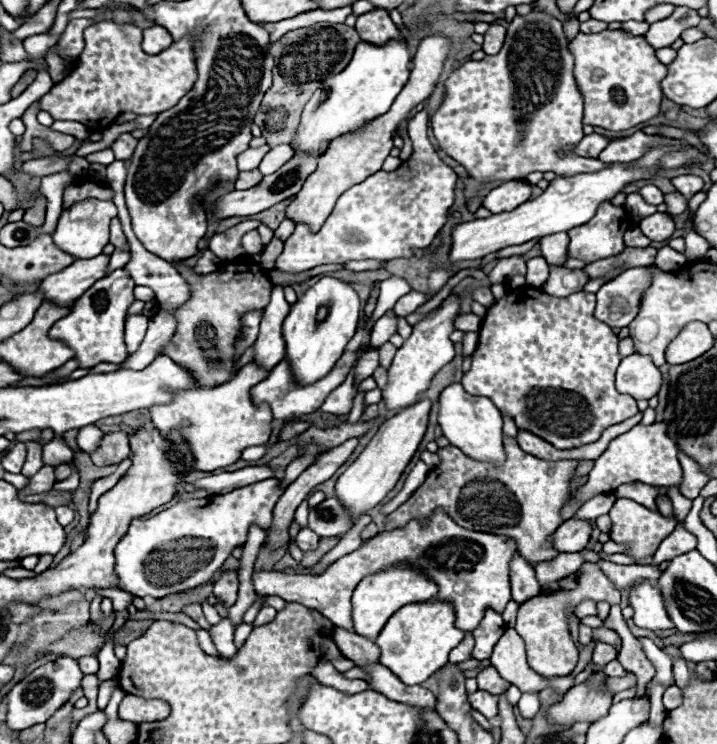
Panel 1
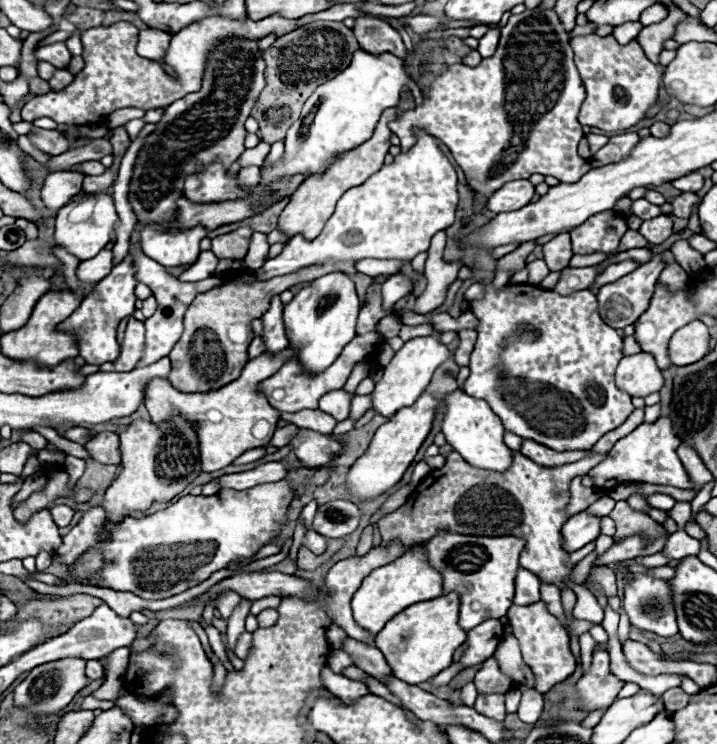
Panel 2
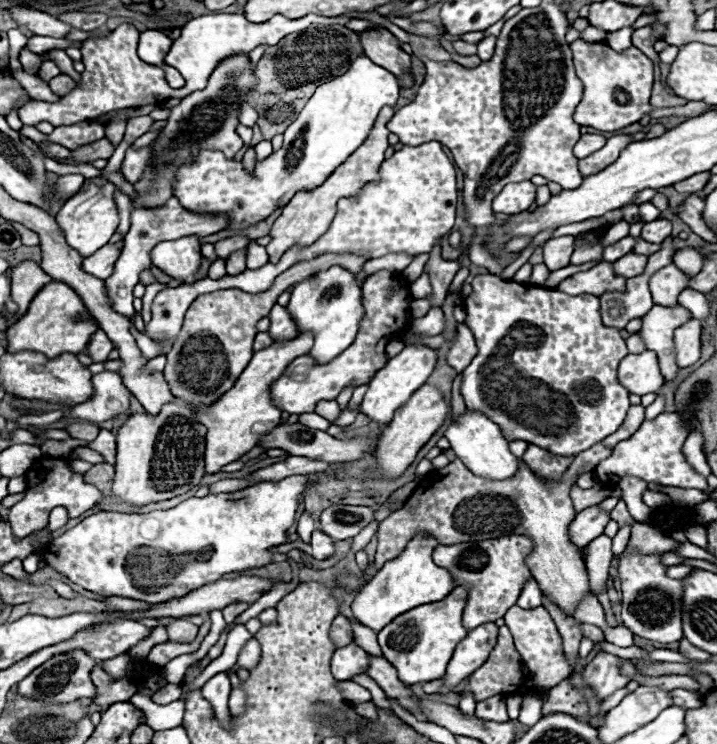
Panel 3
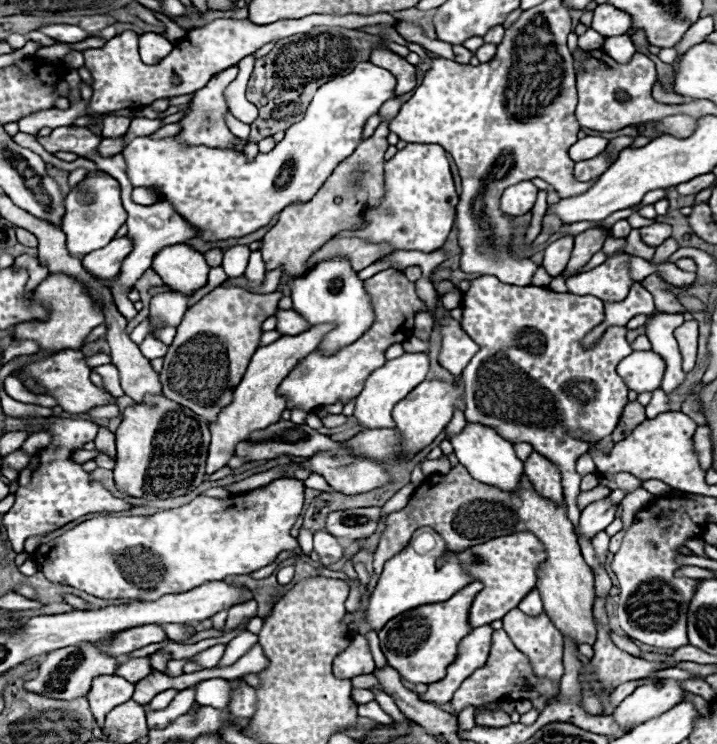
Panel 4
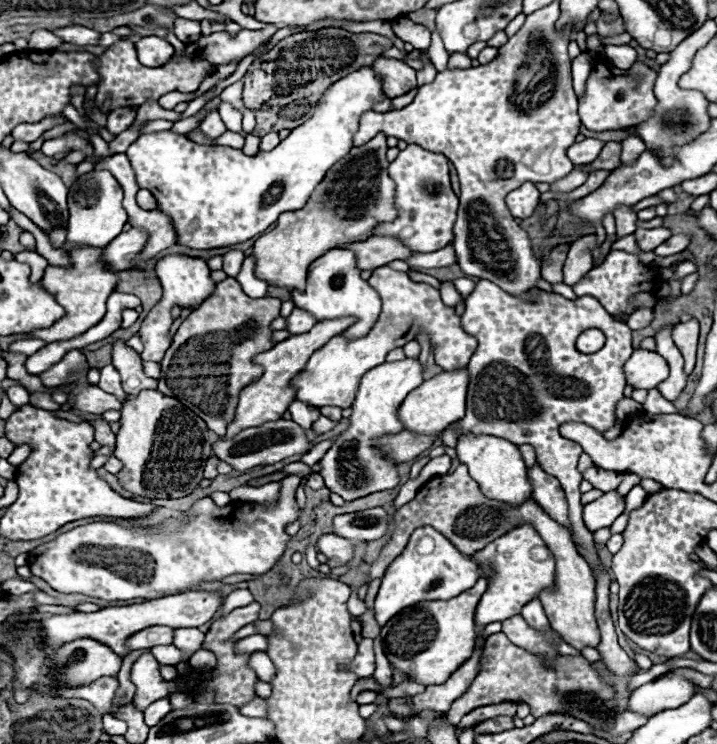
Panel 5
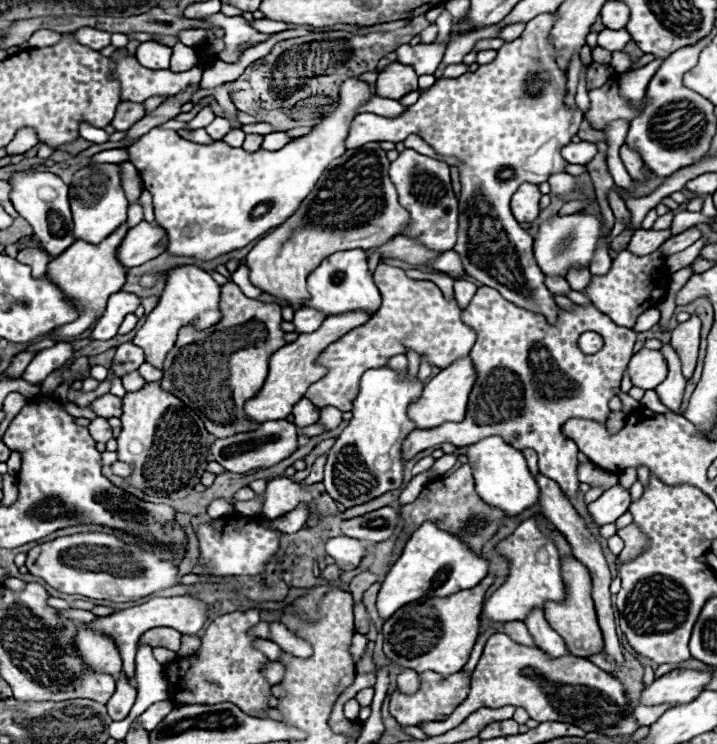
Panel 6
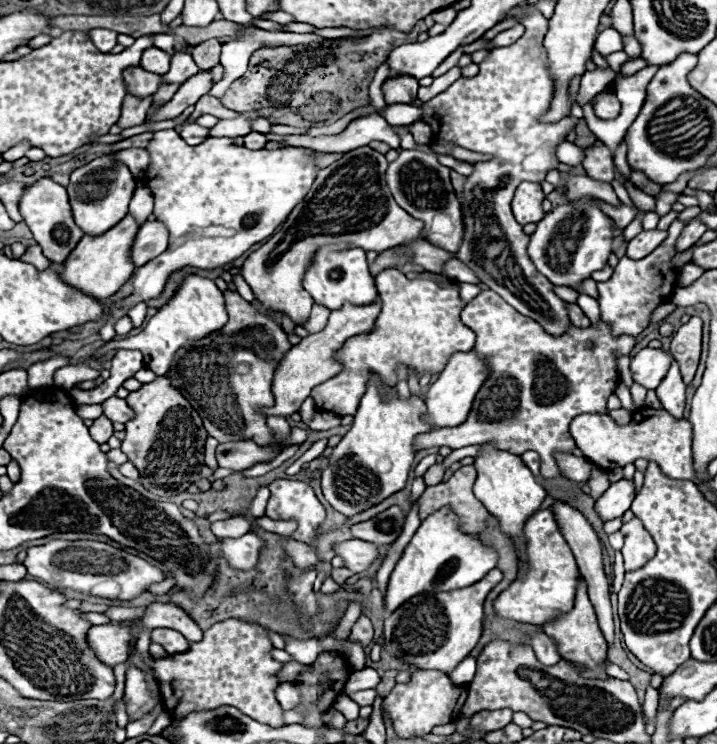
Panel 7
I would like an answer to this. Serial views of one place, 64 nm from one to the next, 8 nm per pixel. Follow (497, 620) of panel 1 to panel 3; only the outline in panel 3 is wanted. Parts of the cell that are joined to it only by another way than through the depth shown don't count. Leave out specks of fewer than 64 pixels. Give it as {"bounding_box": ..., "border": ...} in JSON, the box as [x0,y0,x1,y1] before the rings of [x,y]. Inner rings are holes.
{"bounding_box":[434,622,498,694],"border":[[[486,622],[474,630],[468,632],[466,638],[462,638],[456,646],[456,652],[448,664],[444,684],[434,694],[448,694],[458,686],[464,678],[468,678],[474,670],[478,670],[492,652],[496,644],[498,626],[494,622]]]}

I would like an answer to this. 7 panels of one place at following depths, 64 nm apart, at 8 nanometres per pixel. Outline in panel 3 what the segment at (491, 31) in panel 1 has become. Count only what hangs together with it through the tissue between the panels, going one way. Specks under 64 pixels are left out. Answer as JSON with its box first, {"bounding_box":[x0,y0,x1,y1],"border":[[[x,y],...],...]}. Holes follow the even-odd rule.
{"bounding_box":[478,38,496,60],"border":[[[484,38],[478,44],[478,58],[480,60],[490,60],[494,54],[494,46],[496,46],[496,38]]]}

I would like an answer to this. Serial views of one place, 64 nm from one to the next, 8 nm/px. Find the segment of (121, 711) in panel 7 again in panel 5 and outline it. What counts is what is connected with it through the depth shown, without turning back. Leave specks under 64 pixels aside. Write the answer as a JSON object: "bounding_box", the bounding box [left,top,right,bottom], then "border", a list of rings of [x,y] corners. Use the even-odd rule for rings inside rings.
{"bounding_box":[110,648,151,714],"border":[[[151,648],[133,650],[128,656],[123,658],[121,669],[116,676],[119,681],[120,688],[114,699],[114,704],[111,708],[110,714],[116,713],[120,707],[125,706],[133,701],[136,692],[136,686],[130,681],[130,668],[136,658],[138,658],[138,656],[144,652],[151,652]]]}

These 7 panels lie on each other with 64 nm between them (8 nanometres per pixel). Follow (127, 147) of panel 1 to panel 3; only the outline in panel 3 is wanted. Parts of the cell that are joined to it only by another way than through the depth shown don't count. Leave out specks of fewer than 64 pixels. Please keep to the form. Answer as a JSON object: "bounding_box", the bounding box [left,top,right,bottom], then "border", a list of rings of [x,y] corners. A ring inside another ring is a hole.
{"bounding_box":[106,120,126,146],"border":[[[112,120],[112,122],[108,122],[106,124],[106,138],[114,144],[114,146],[118,146],[120,142],[122,142],[122,138],[124,138],[124,130],[126,130],[126,120]]]}

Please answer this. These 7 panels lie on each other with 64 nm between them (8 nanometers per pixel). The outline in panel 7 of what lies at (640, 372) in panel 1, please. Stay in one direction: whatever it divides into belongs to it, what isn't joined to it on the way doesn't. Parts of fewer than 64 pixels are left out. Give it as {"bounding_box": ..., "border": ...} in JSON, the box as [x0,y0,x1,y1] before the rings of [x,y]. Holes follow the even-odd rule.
{"bounding_box":[630,348,672,390],"border":[[[644,348],[640,350],[630,364],[634,382],[642,384],[648,390],[656,390],[660,382],[666,378],[668,366],[672,364],[672,354],[662,348]]]}

